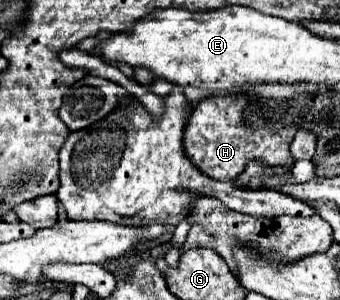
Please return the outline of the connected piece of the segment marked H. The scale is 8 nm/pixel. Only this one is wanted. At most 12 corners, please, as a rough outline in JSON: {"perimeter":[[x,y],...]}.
{"perimeter":[[251,97],[203,99],[183,149],[211,179],[289,165],[295,127],[243,123]]}

